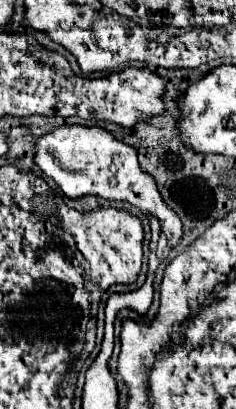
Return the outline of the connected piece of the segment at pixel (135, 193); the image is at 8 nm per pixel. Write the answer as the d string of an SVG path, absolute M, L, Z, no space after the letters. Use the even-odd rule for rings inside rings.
M60 125L54 131L42 135L34 143L34 165L50 179L58 183L66 197L78 199L84 195L96 195L106 201L128 201L148 215L151 243L158 241L161 225L170 248L175 247L182 235L183 225L176 213L162 201L156 183L150 175L142 173L136 157L136 149L120 143L102 127L84 125ZM160 221L160 222L159 222ZM161 223L161 224L160 224Z

